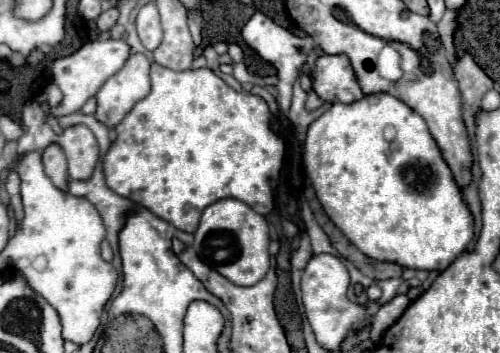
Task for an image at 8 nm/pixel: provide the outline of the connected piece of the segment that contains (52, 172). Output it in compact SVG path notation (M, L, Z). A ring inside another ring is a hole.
M50 145L42 153L46 175L52 179L52 183L60 191L68 191L68 167L66 167L66 155L58 145Z

